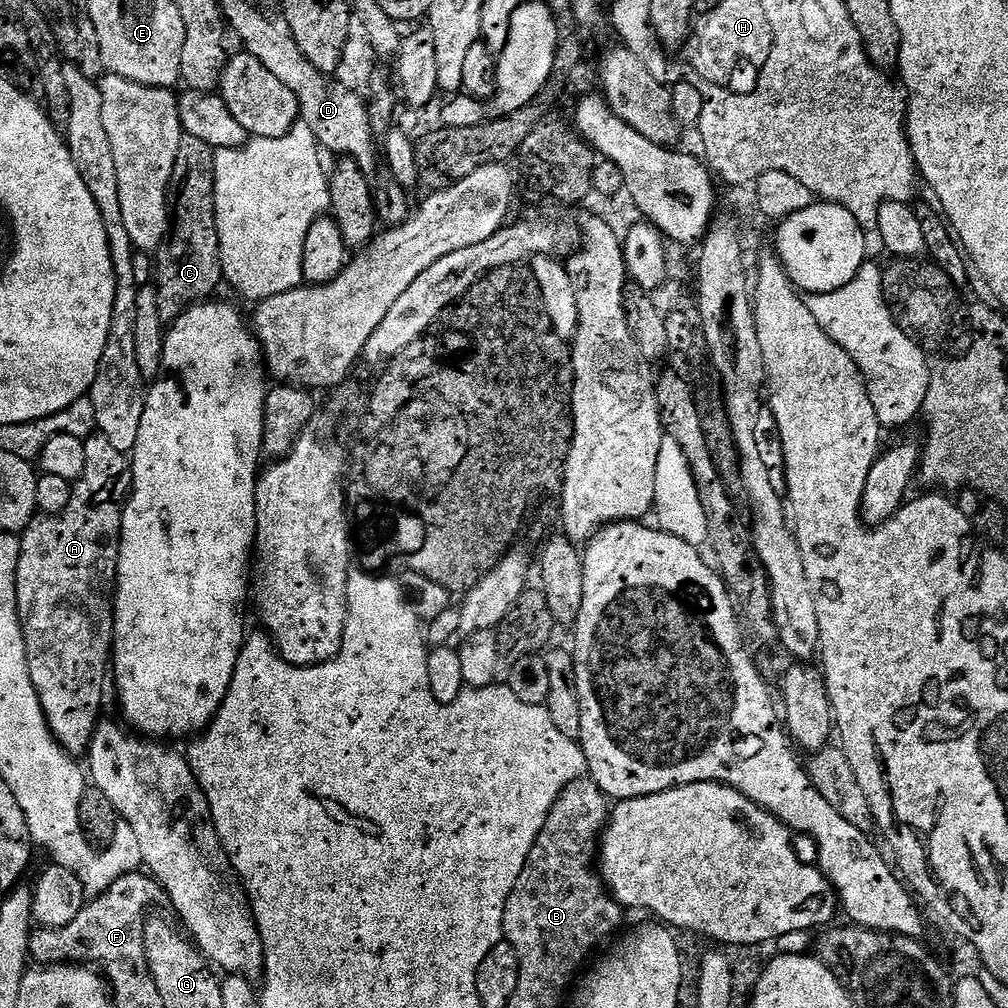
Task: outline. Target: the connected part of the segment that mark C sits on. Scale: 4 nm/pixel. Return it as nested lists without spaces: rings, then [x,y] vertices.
[[[185,134],[182,142],[178,142],[178,158],[174,158],[174,174],[168,183],[168,233],[160,249],[154,253],[154,287],[158,294],[158,314],[162,314],[165,322],[177,320],[184,309],[207,301],[215,293],[212,291],[221,287],[224,278],[216,221],[215,161],[215,151],[209,144],[202,142],[202,138]]]

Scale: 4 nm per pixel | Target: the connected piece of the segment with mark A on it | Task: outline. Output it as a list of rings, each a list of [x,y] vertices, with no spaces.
[[[97,431],[84,441],[86,450],[86,470],[72,484],[69,505],[56,515],[37,514],[23,530],[20,536],[20,557],[18,558],[18,574],[16,575],[16,597],[20,611],[20,625],[24,631],[26,642],[26,658],[30,666],[30,682],[34,682],[34,690],[38,690],[38,698],[42,702],[42,710],[46,722],[52,731],[52,737],[61,744],[72,756],[80,758],[87,753],[92,745],[92,736],[96,733],[96,726],[102,719],[100,711],[104,708],[104,683],[110,680],[110,661],[116,635],[116,609],[114,597],[116,595],[116,571],[120,557],[120,527],[124,517],[124,505],[132,490],[132,462],[122,451],[117,450],[106,438],[106,434]]]

